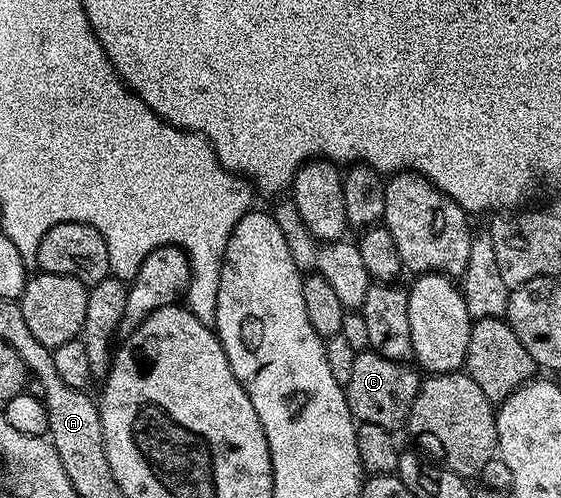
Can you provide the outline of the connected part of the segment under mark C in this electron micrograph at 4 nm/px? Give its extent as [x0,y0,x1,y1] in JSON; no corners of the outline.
[343,351,422,431]

